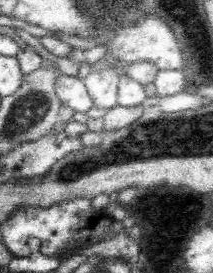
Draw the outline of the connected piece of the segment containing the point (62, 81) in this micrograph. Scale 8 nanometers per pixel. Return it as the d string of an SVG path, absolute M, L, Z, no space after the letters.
M60 74L53 81L53 90L55 90L55 97L59 105L84 114L92 107L91 96L86 90L84 80L79 80L77 76Z

